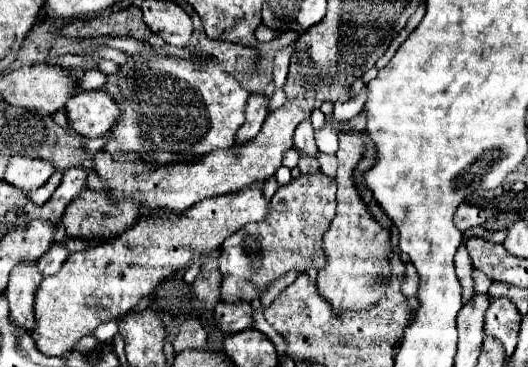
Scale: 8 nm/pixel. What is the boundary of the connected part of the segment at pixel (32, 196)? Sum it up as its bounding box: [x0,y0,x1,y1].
[28,170,62,206]

